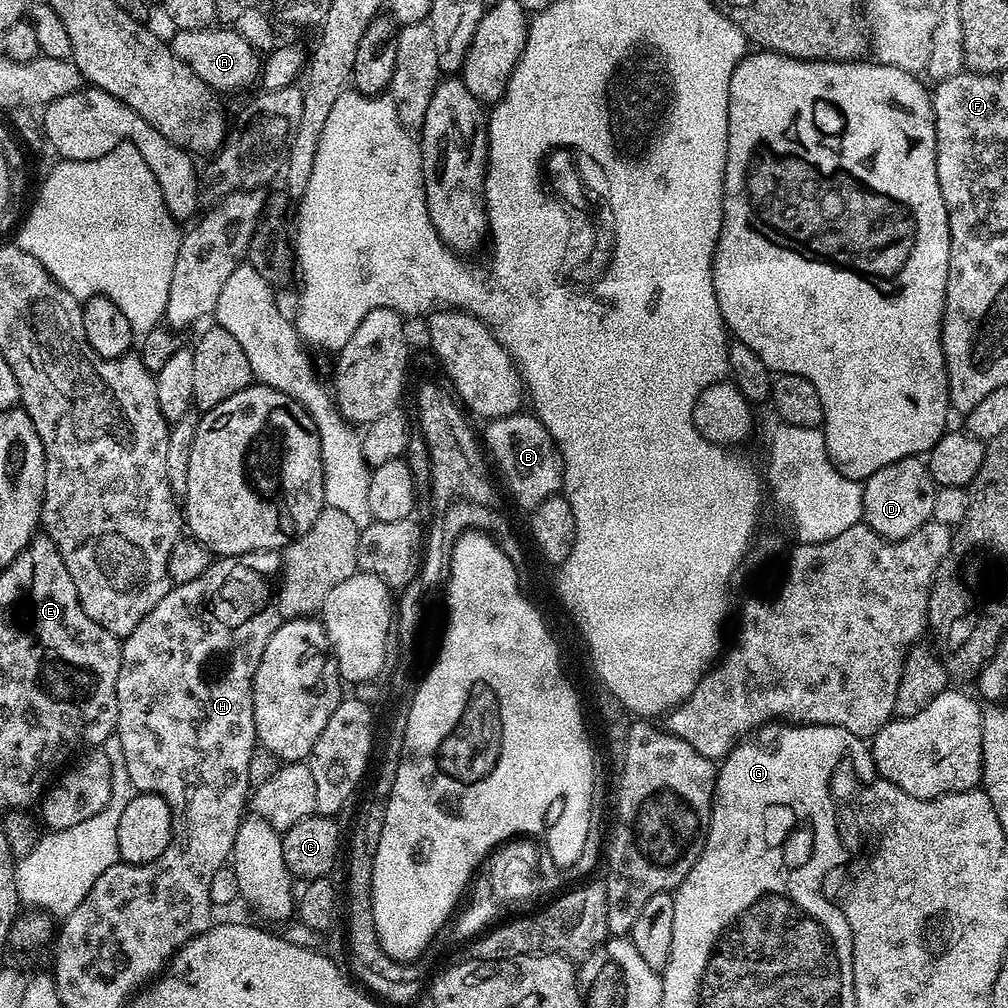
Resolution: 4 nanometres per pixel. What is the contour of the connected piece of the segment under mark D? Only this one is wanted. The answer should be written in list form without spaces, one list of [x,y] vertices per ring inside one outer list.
[[[907,456],[898,462],[890,462],[890,466],[882,466],[870,477],[863,481],[864,485],[864,518],[863,523],[872,528],[878,535],[887,540],[901,540],[914,530],[918,530],[923,524],[932,519],[934,510],[934,498],[936,497],[937,484],[932,480],[928,473],[928,465],[919,456]]]

